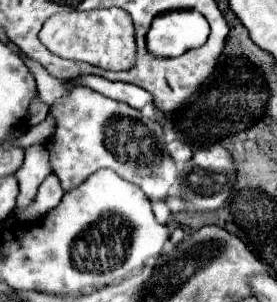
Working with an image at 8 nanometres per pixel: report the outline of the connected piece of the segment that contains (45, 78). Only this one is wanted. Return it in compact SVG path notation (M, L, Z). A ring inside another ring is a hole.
M23 56L23 60L30 70L30 73L34 75L36 85L38 85L38 93L40 93L40 99L46 105L50 105L56 99L62 99L64 95L70 93L70 87L64 87L64 83L60 79L54 79L40 63L27 56Z

